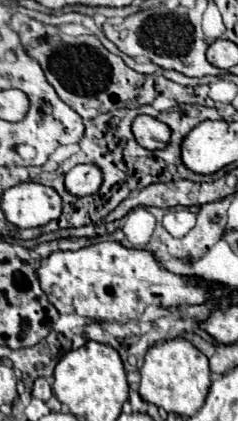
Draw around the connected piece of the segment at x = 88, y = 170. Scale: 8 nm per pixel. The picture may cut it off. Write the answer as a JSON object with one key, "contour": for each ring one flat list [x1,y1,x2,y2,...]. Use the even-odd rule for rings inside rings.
{"contour":[[79,164,65,174,65,188,73,196,95,194,101,182,103,182,101,170,93,164]]}

